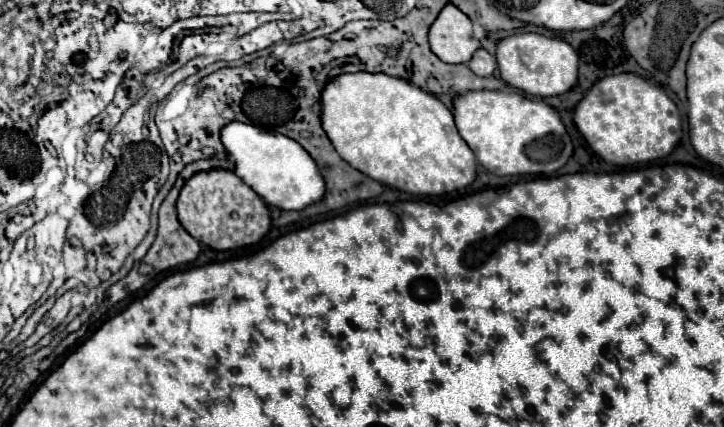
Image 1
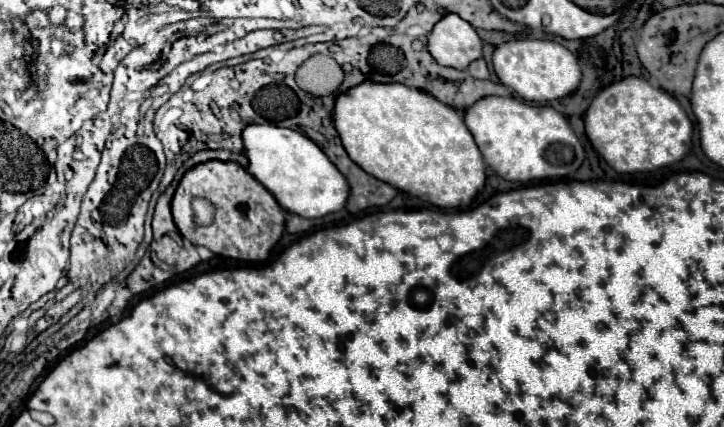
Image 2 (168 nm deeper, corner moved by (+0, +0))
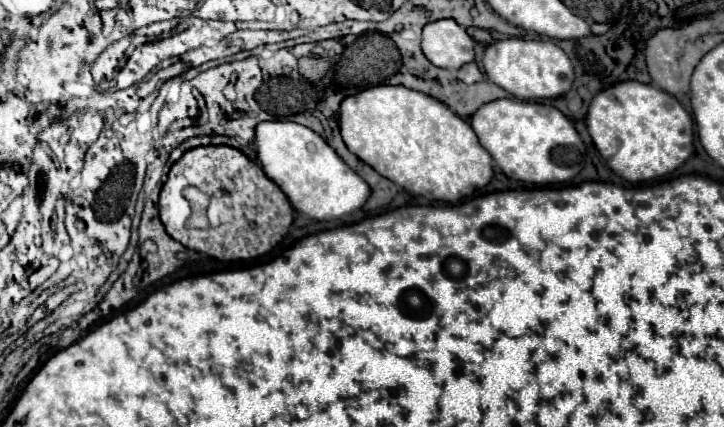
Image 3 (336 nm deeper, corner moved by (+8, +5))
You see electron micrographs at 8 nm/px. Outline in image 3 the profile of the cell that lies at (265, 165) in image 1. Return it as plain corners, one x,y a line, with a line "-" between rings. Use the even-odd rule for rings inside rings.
260,122
256,128
258,162
282,188
292,206
320,222
332,222
360,210
370,198
370,186
362,180
314,130
296,122

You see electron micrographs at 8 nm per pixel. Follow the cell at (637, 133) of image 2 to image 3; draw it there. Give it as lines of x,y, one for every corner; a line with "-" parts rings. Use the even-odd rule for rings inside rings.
628,80
602,90
590,104
586,124
602,158
628,182
666,176
682,166
694,152
690,114
674,96
650,84

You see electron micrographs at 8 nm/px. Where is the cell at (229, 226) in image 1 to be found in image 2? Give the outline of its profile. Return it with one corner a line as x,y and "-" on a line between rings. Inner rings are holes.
208,161
192,167
182,177
172,199
172,217
178,231
194,245
204,245
212,253
230,259
264,261
284,231
286,211
276,203
272,193
256,183
254,177
238,163
-
196,197
202,197
214,205
212,225
194,225
192,199

